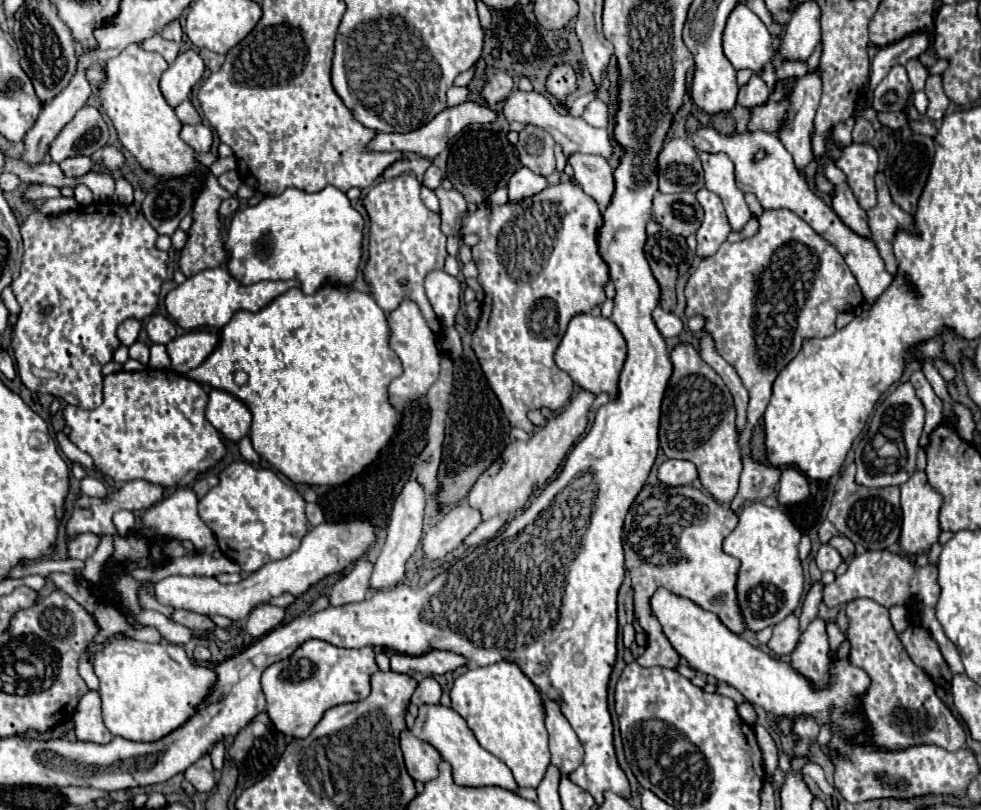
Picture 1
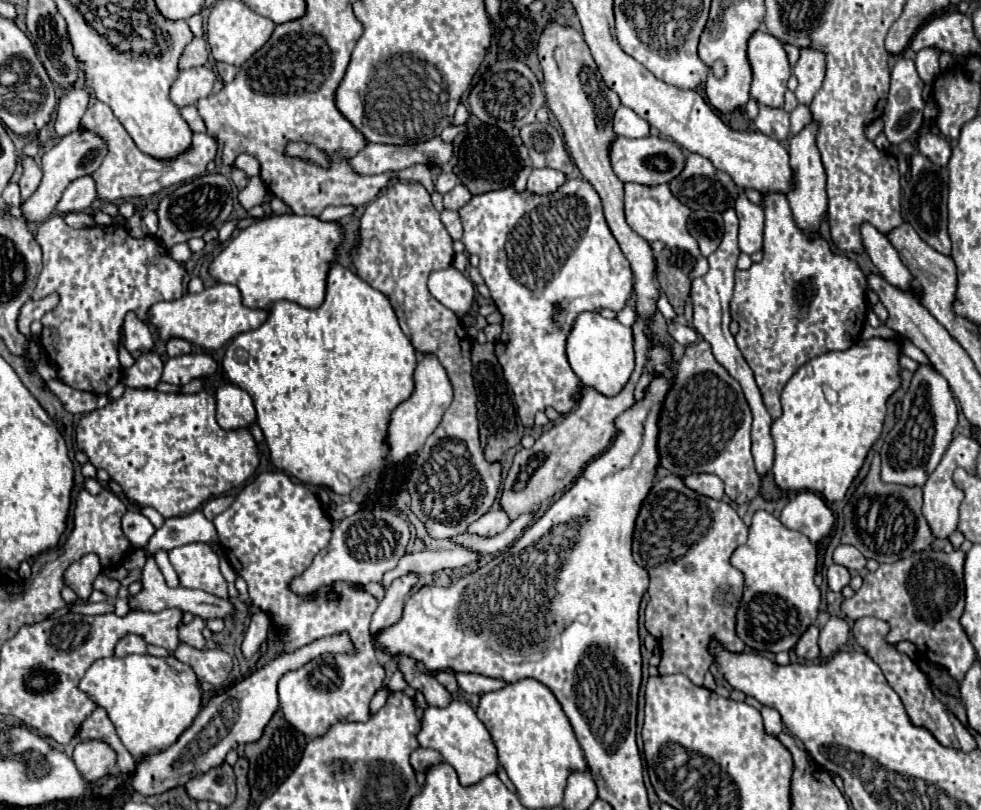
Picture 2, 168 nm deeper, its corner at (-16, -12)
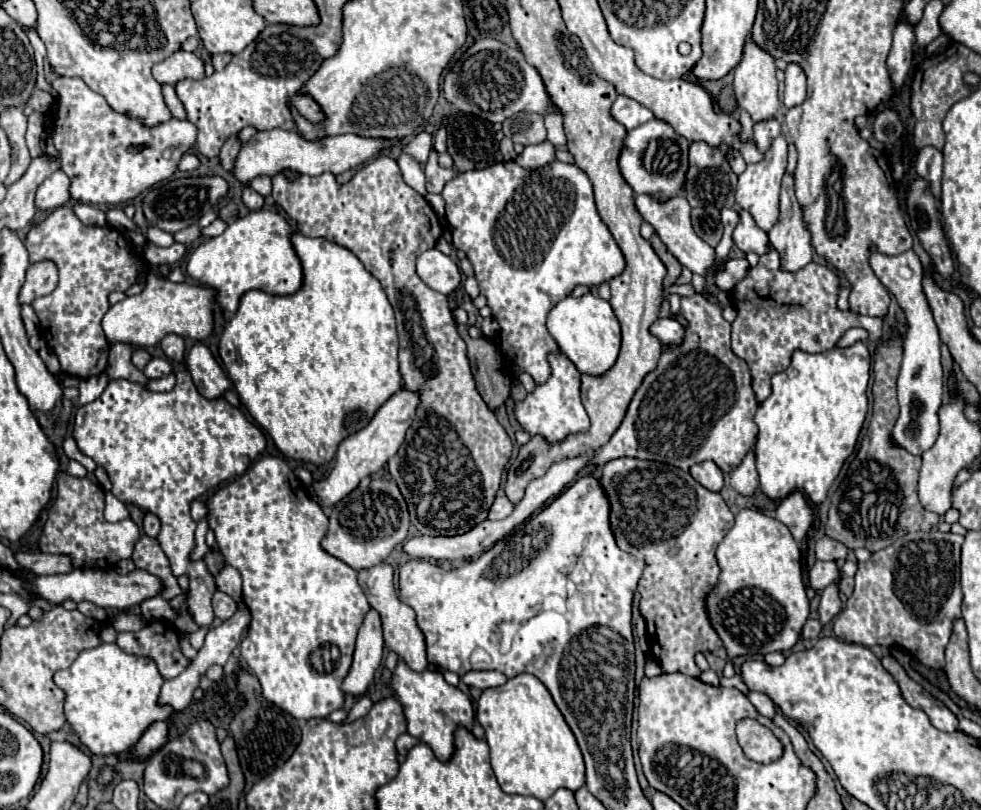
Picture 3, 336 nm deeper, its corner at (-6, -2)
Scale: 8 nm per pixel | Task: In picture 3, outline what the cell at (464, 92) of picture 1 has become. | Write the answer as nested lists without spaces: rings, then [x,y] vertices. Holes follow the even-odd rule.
[[[424,130],[404,144],[404,152],[410,154],[420,164],[424,164],[428,160],[432,148],[434,148],[434,136],[428,134],[428,132],[424,132]]]

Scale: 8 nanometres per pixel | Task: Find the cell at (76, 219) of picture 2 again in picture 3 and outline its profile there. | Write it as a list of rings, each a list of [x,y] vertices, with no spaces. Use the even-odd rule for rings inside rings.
[[[74,204],[72,206],[74,214],[80,218],[82,224],[86,226],[106,226],[106,214],[104,210],[96,208],[96,206],[86,206],[86,204]]]

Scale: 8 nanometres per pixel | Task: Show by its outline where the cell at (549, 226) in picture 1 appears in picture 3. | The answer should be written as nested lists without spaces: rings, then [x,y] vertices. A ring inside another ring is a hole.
[[[558,160],[538,170],[524,170],[516,162],[500,162],[484,170],[456,174],[456,178],[444,186],[442,198],[446,200],[446,220],[450,224],[452,242],[466,252],[474,266],[480,292],[486,296],[500,324],[498,346],[504,358],[504,370],[518,368],[520,372],[528,372],[536,384],[546,382],[546,378],[550,378],[548,354],[560,352],[556,340],[546,330],[548,312],[562,298],[570,296],[576,286],[596,288],[624,270],[624,256],[596,212],[588,176],[576,164],[562,164]]]

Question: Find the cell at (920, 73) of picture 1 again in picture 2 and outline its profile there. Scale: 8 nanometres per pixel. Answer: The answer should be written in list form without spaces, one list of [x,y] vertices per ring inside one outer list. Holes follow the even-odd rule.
[[[922,48],[920,52],[916,52],[916,70],[926,84],[932,84],[934,78],[940,74],[938,56],[940,52],[936,48]]]

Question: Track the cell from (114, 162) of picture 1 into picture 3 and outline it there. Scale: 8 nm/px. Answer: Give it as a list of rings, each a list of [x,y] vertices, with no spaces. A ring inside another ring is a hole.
[[[60,76],[54,80],[54,88],[58,90],[56,102],[56,116],[54,124],[48,120],[48,130],[52,128],[54,146],[62,158],[62,170],[70,176],[70,196],[82,204],[122,204],[136,198],[140,192],[148,190],[150,186],[168,180],[176,170],[180,158],[194,146],[198,128],[188,120],[172,118],[170,122],[146,128],[138,120],[132,120],[124,114],[114,112],[102,94],[90,90],[84,80],[80,78],[66,78]]]

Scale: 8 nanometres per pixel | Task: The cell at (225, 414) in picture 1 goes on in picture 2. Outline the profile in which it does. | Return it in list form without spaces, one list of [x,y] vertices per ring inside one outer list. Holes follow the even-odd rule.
[[[222,384],[216,390],[216,420],[224,430],[248,428],[256,422],[254,402],[246,390],[234,384]]]

